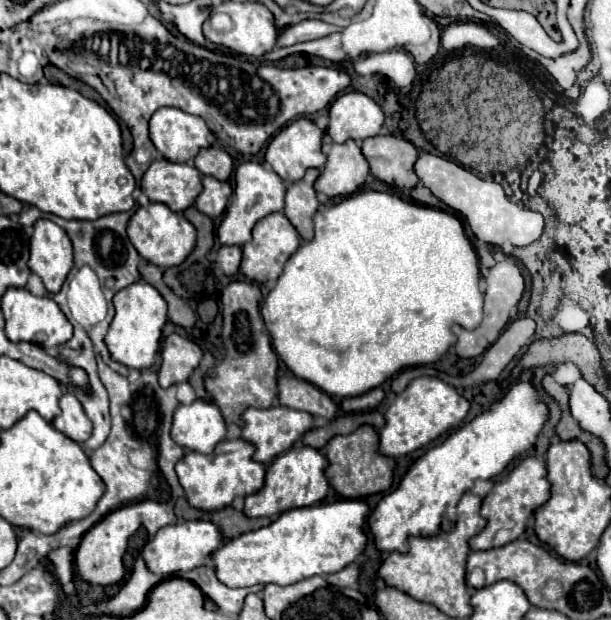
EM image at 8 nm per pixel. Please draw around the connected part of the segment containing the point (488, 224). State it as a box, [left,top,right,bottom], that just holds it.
[414,153,544,247]

